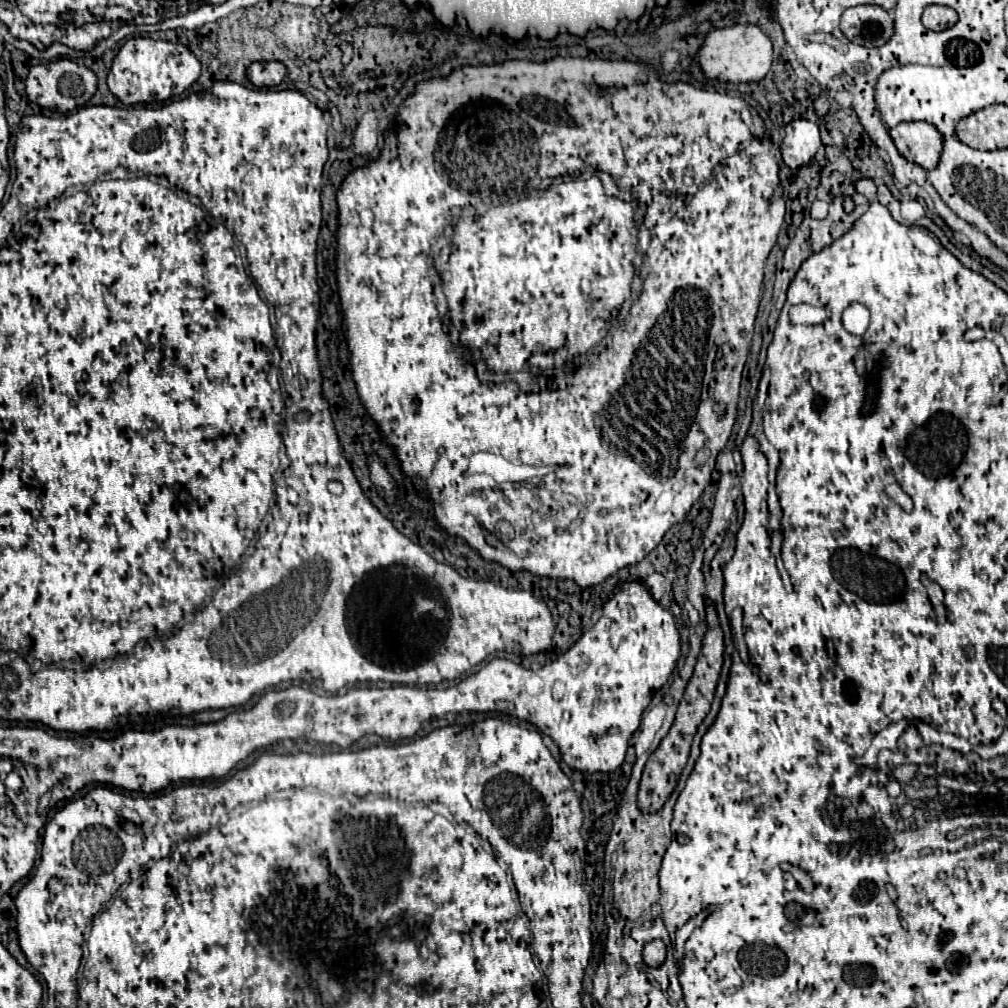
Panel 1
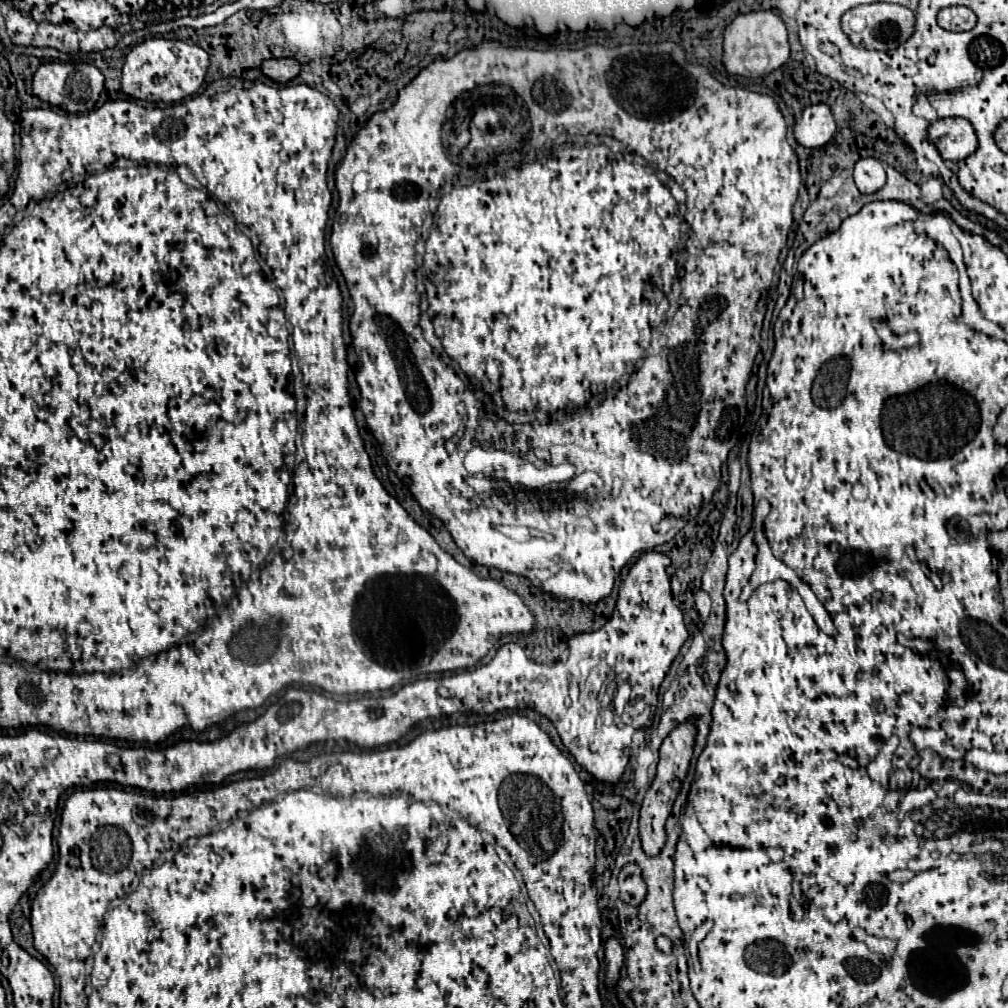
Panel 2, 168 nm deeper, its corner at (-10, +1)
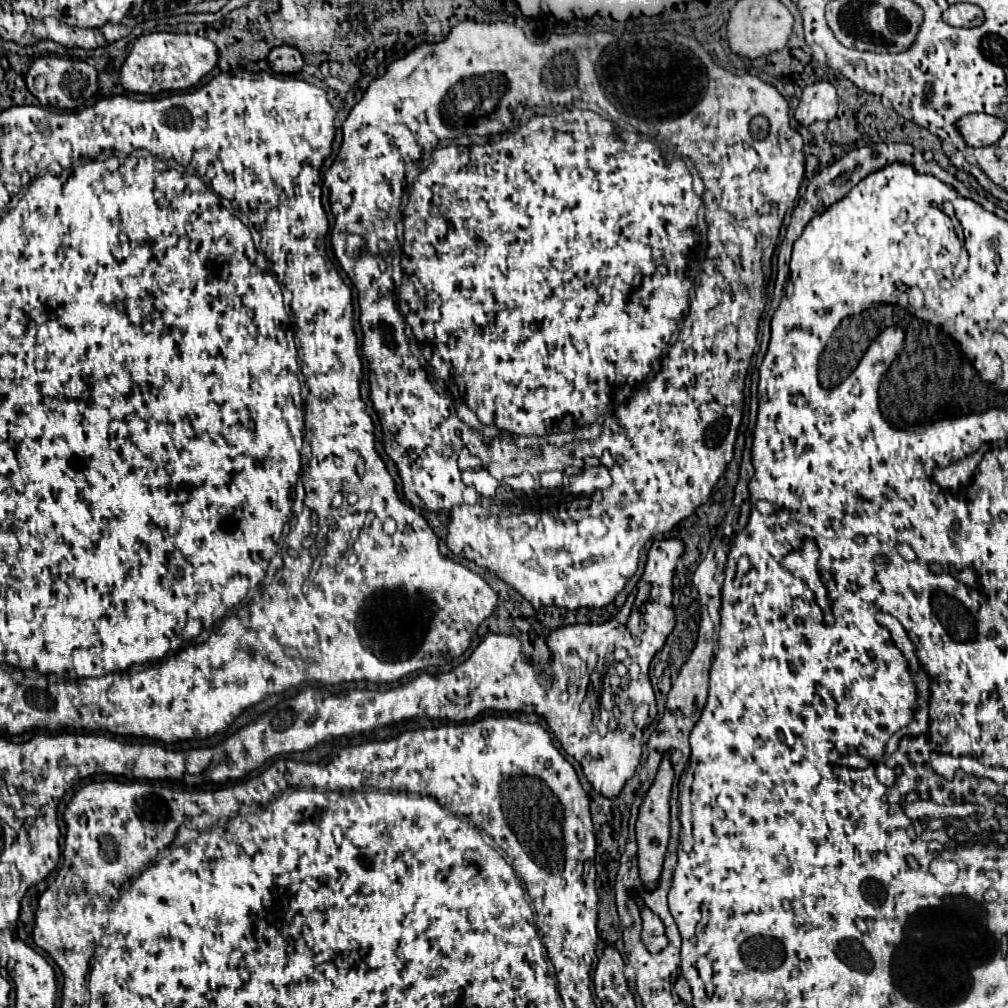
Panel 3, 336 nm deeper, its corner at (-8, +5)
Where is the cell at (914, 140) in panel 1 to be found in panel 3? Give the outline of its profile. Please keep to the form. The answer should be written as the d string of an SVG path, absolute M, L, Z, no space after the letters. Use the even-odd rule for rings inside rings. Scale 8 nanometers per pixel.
M969 113L959 119L957 127L969 147L985 147L997 143L1003 137L1007 121L987 113Z

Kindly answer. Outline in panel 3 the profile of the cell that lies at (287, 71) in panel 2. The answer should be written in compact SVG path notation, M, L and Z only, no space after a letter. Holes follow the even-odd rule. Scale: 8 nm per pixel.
M283 45L283 47L275 47L269 57L267 57L271 69L275 73L281 73L281 75L295 75L303 69L303 57L299 53L297 47L289 47L289 45Z

